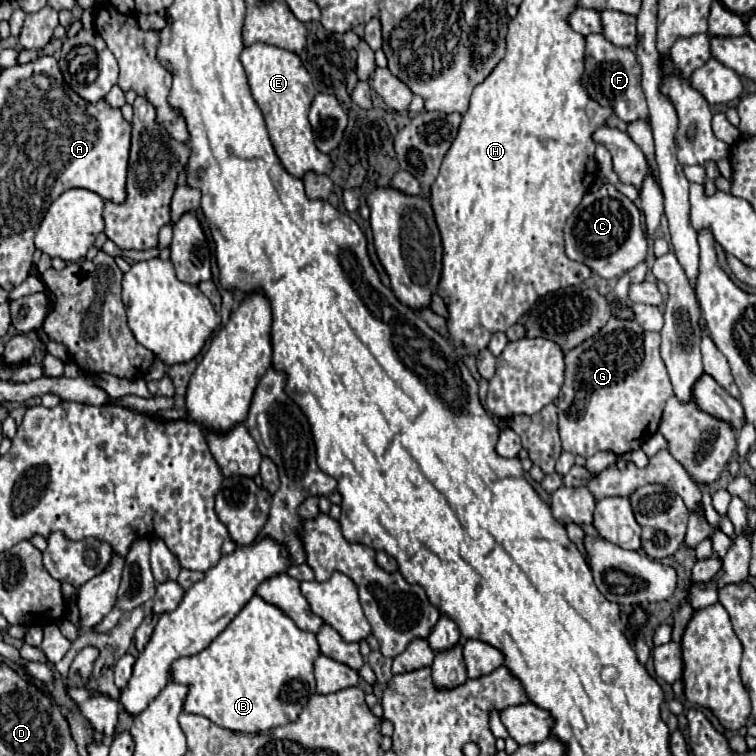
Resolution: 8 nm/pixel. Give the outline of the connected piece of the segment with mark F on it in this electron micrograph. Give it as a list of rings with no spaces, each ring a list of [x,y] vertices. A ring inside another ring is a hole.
[[[589,34],[583,82],[587,84],[591,96],[599,100],[599,104],[611,106],[615,116],[619,116],[621,120],[629,124],[635,120],[643,120],[649,124],[649,108],[641,88],[641,64],[631,50],[613,46],[603,34]]]

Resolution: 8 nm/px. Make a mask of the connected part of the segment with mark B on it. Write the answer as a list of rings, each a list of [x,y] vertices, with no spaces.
[[[253,596],[233,618],[233,622],[203,652],[173,662],[171,680],[189,686],[183,706],[185,712],[205,716],[217,726],[233,732],[257,734],[285,726],[299,718],[309,696],[315,692],[313,662],[319,654],[319,644],[313,632],[301,630],[277,606],[267,604],[259,596]]]

